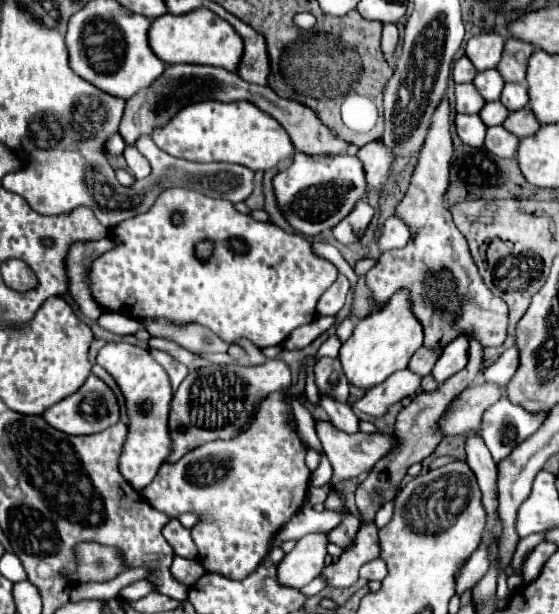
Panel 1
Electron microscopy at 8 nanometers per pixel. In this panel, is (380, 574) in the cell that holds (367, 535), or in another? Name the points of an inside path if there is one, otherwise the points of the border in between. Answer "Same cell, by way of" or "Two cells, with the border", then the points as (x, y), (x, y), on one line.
Two cells, with the border (361, 581), (359, 573), (360, 568), (362, 568), (364, 564), (367, 564), (372, 560), (377, 560), (378, 558), (381, 558)

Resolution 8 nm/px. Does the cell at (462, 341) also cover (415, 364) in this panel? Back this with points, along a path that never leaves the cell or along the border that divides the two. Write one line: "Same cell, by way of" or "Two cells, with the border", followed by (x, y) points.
Two cells, with the border (431, 375), (432, 370), (436, 365), (436, 362), (441, 358), (443, 347)

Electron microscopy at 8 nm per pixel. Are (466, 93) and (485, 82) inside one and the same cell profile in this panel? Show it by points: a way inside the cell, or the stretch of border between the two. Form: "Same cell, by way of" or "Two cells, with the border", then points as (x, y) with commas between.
Two cells, with the border (473, 83), (474, 86), (476, 86), (476, 88), (478, 89), (478, 92), (480, 92), (480, 94), (486, 99), (487, 103)

